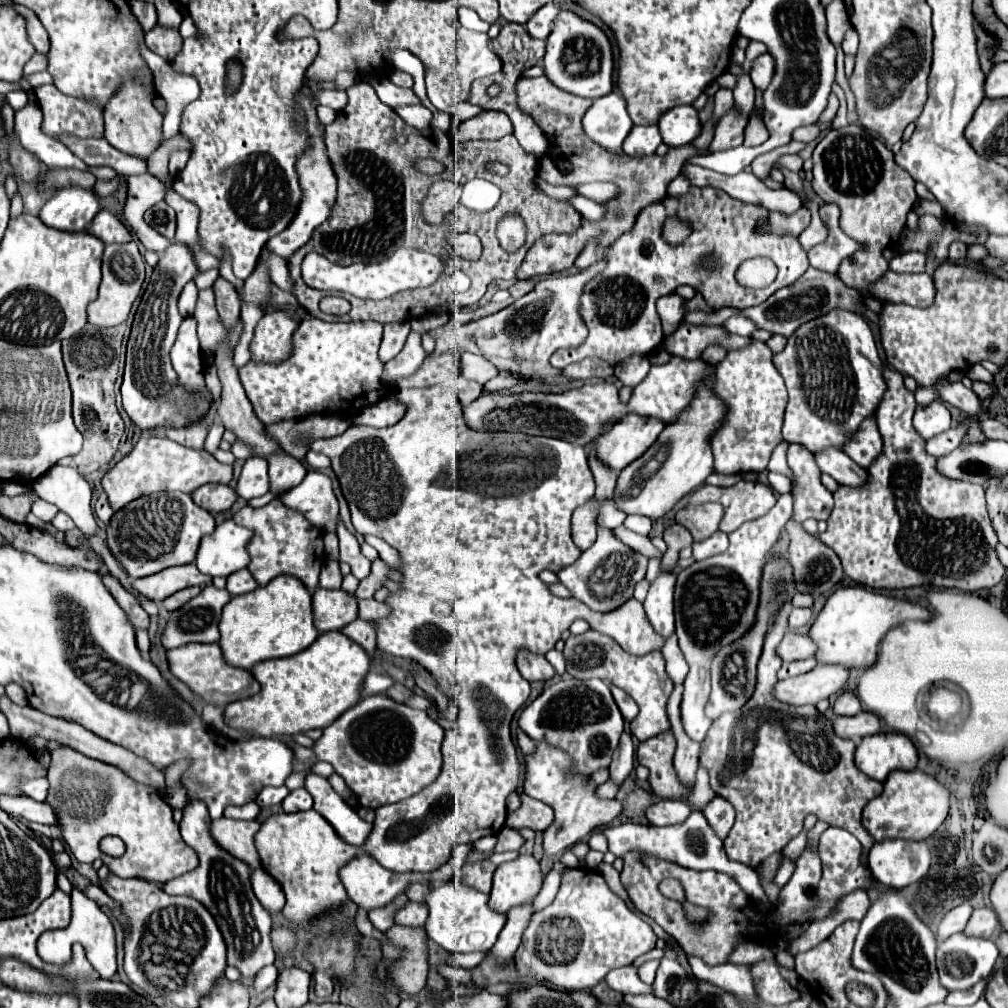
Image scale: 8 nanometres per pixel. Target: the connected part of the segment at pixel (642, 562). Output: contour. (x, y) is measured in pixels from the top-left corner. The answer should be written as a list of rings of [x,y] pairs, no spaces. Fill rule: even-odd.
[[[597,527],[597,538],[594,546],[590,546],[586,552],[580,554],[576,562],[570,566],[564,566],[556,576],[560,584],[564,584],[574,598],[590,606],[598,612],[610,612],[622,606],[628,598],[632,598],[636,582],[640,582],[646,574],[646,558],[626,544],[622,544],[610,530]]]

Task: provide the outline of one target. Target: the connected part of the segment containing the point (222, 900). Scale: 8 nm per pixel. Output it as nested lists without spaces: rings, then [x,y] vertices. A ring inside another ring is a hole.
[[[188,800],[184,808],[184,816],[180,820],[180,834],[184,842],[198,852],[200,866],[194,868],[194,872],[188,872],[170,882],[164,882],[162,890],[166,894],[192,896],[198,902],[202,902],[216,918],[218,928],[226,940],[228,964],[236,966],[242,972],[242,976],[256,976],[262,970],[262,966],[274,962],[274,950],[272,950],[270,928],[268,928],[272,926],[272,918],[252,892],[250,868],[244,862],[230,856],[226,850],[222,850],[212,840],[208,828],[210,828],[210,816],[208,816],[206,804]]]

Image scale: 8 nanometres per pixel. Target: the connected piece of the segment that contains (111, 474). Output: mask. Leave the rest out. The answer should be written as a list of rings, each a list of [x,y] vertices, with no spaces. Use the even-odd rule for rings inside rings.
[[[142,436],[134,446],[134,450],[126,454],[112,470],[106,472],[106,476],[102,478],[102,486],[108,494],[110,506],[114,510],[120,510],[122,506],[136,500],[138,496],[160,492],[160,490],[166,492],[182,490],[186,494],[192,494],[198,486],[208,482],[228,484],[232,480],[232,472],[234,472],[232,466],[218,462],[206,450],[192,450],[164,436]]]

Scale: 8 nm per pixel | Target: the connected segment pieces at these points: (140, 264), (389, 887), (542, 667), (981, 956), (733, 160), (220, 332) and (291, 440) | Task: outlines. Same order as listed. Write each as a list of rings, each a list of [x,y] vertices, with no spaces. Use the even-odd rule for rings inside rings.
[[[136,242],[128,244],[110,244],[102,256],[102,282],[98,298],[88,306],[88,322],[102,328],[112,328],[126,322],[134,300],[140,296],[146,274],[144,274],[144,258],[138,252]]]
[[[362,854],[362,858],[352,858],[350,862],[346,862],[346,866],[342,866],[340,870],[340,878],[342,878],[342,886],[346,886],[346,894],[352,902],[356,902],[358,906],[362,906],[364,910],[370,908],[380,908],[386,906],[388,902],[392,902],[392,898],[400,892],[404,892],[404,888],[410,882],[436,882],[442,884],[446,880],[450,880],[453,876],[453,870],[448,866],[448,862],[443,864],[438,870],[431,873],[398,873],[386,870],[382,866],[378,866],[378,862],[374,862],[374,858],[366,858],[366,854]]]
[[[522,650],[516,658],[518,662],[518,670],[520,674],[528,680],[528,682],[534,682],[534,680],[550,680],[556,676],[556,670],[552,668],[552,664],[540,656],[540,654],[530,654],[528,650]]]
[[[954,934],[954,936],[946,938],[944,942],[940,942],[940,946],[936,950],[936,966],[938,966],[940,982],[948,992],[968,990],[978,980],[984,980],[990,976],[996,958],[998,958],[998,948],[992,940],[970,938],[966,934]]]
[[[738,146],[734,150],[726,150],[726,152],[714,152],[708,156],[688,158],[690,164],[718,170],[720,174],[738,174],[740,170],[746,170],[752,160],[754,160],[754,148],[744,148],[744,146]]]
[[[212,288],[199,291],[194,318],[198,322],[198,338],[202,350],[210,350],[214,354],[218,342],[226,336],[226,330],[220,324]]]
[[[310,416],[298,422],[280,422],[274,426],[266,426],[266,430],[280,442],[280,446],[294,458],[304,460],[308,448],[306,442],[314,438],[328,438],[338,436],[350,426],[348,420],[342,420],[338,416]]]

